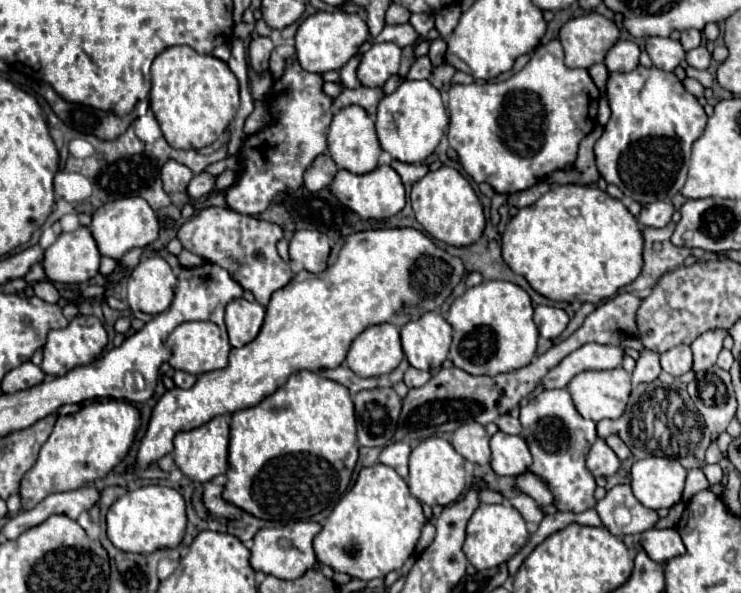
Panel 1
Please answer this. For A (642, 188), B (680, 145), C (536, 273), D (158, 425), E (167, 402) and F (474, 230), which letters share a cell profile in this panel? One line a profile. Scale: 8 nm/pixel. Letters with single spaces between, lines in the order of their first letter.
A B
C
D E
F

